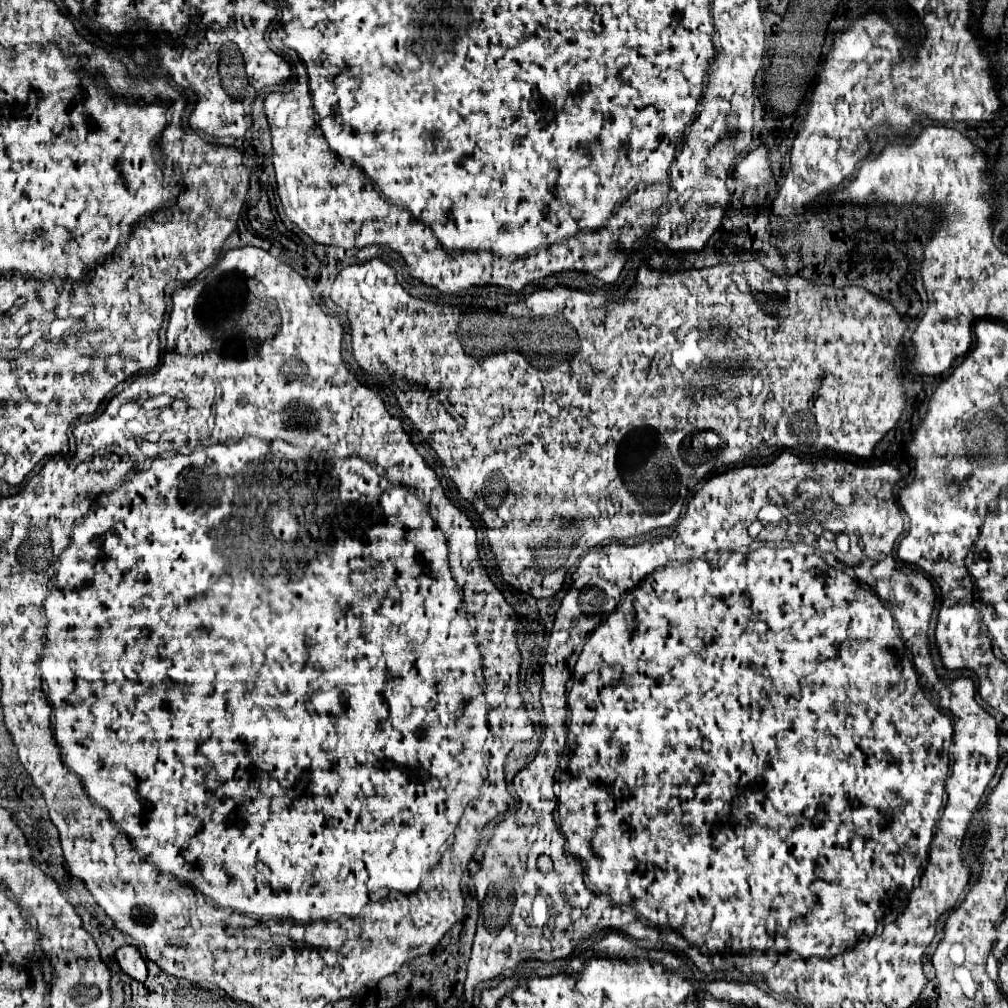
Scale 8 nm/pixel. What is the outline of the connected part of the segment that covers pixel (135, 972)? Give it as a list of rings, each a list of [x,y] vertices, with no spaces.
[[[121,947],[121,949],[117,949],[115,959],[117,959],[119,967],[121,967],[127,975],[131,975],[133,979],[137,979],[137,981],[141,981],[141,983],[147,979],[145,959],[141,957],[141,953],[139,953],[135,947]]]

